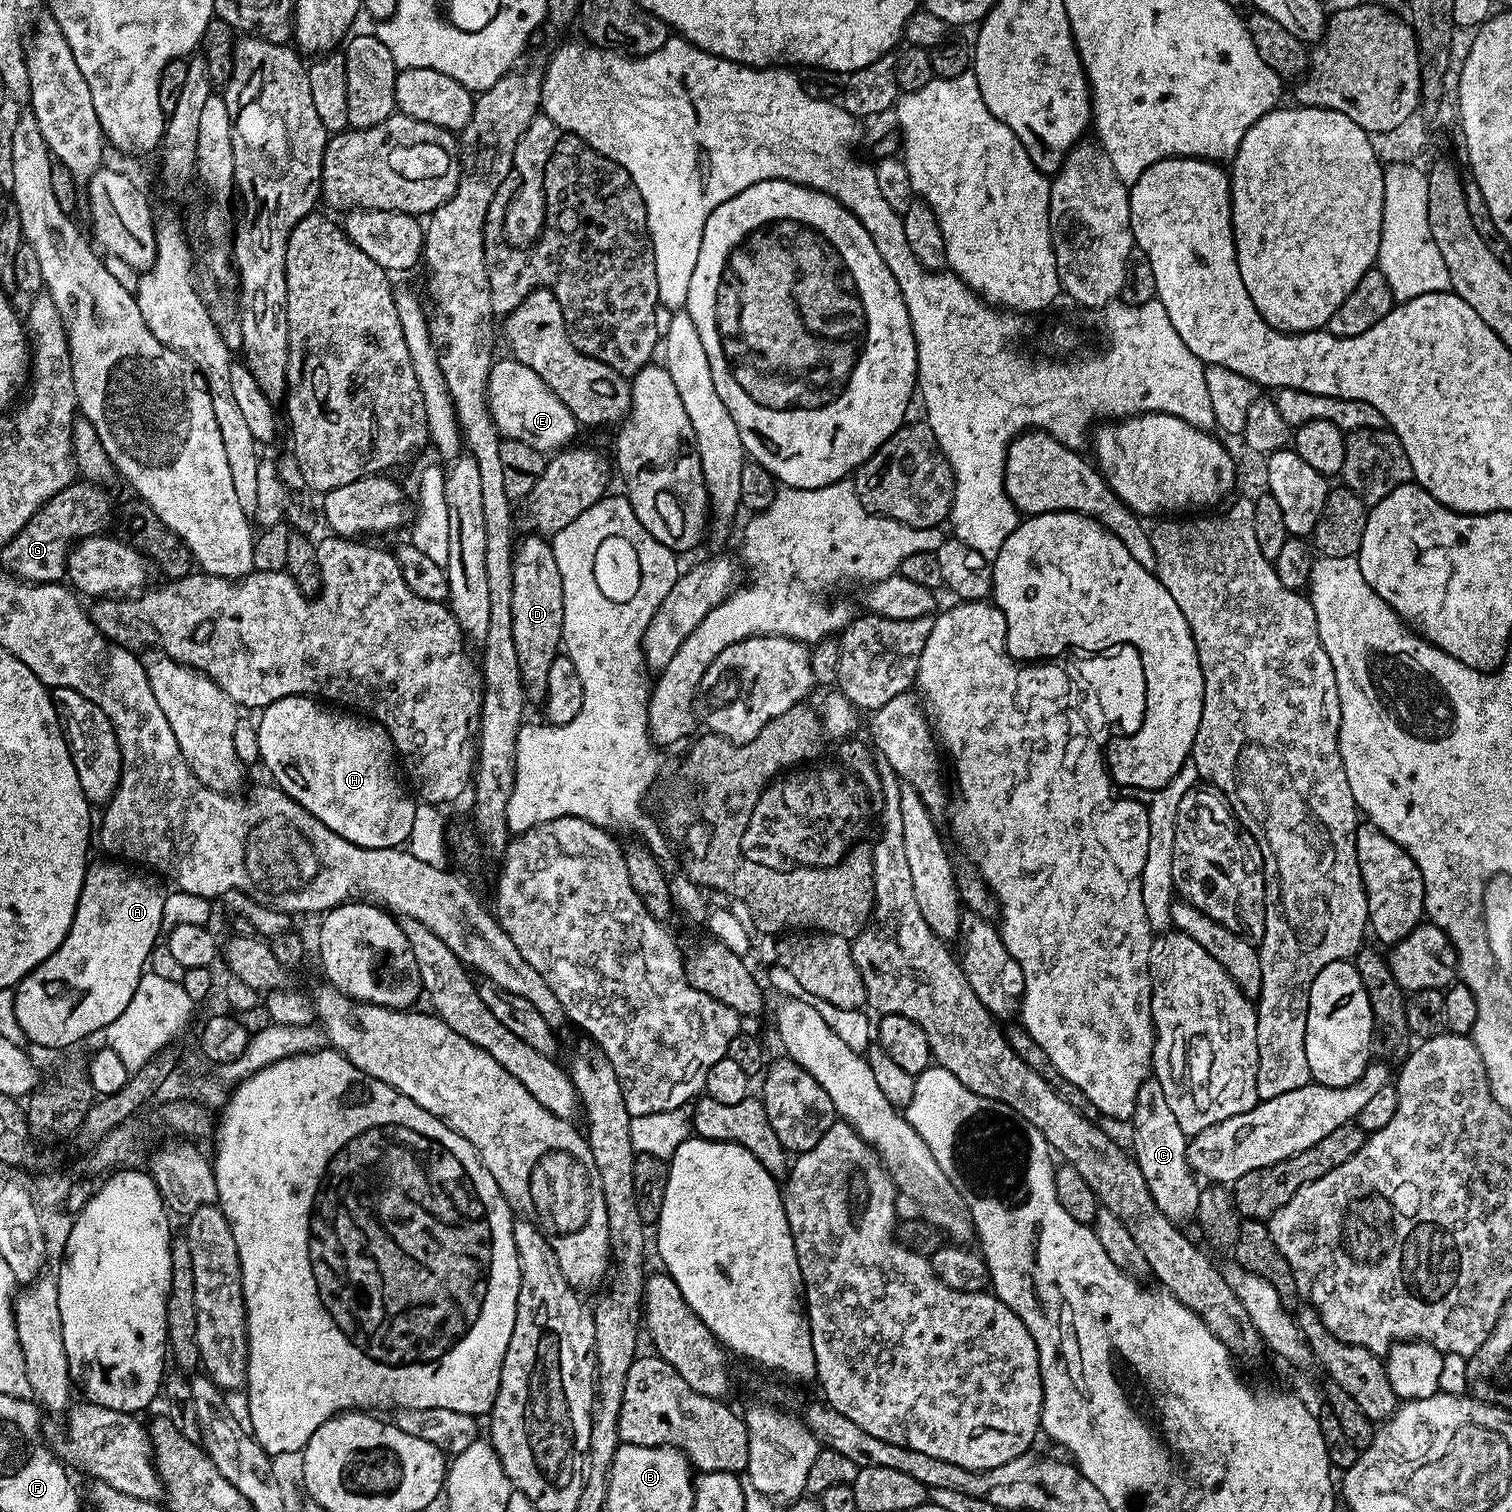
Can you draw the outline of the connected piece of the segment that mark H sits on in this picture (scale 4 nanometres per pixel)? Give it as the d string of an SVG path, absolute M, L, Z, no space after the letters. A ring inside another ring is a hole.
M287 696L270 702L255 721L259 763L268 767L275 787L281 788L291 800L302 805L334 835L359 848L401 847L410 834L417 801L406 791L402 780L400 785L396 777L398 753L392 746L390 734L371 718L343 716L340 712L327 712L323 706L310 696Z

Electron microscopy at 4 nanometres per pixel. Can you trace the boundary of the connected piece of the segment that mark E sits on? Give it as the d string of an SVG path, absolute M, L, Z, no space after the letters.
M515 358L507 359L497 359L488 375L488 405L501 437L526 442L526 446L534 446L534 450L545 454L571 445L578 431L574 414L562 406L550 386L530 366L522 366Z

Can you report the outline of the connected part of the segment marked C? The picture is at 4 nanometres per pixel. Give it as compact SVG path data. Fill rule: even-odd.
M1154 1078L1146 1079L1138 1086L1138 1098L1134 1098L1134 1114L1130 1121L1132 1127L1132 1152L1136 1164L1148 1184L1148 1190L1156 1206L1168 1219L1175 1222L1195 1217L1198 1208L1201 1185L1187 1161L1188 1133L1178 1126L1170 1106L1166 1103L1166 1094Z

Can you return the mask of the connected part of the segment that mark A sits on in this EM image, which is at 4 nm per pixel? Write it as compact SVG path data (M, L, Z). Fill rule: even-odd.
M108 862L112 864L96 864L89 863L87 870L84 872L84 885L80 891L78 898L78 906L76 913L72 919L70 930L66 934L64 941L58 946L58 950L54 950L54 954L50 954L50 958L46 958L40 965L24 977L14 989L14 1014L18 1018L18 1026L24 1031L24 1040L30 1042L33 1040L40 1048L68 1048L71 1044L76 1044L79 1040L84 1040L87 1036L92 1036L95 1032L103 1033L109 1026L110 1022L114 1022L114 1018L118 1018L118 1014L122 1014L122 1010L126 1010L126 1006L130 1006L130 998L134 998L134 990L138 990L138 982L140 977L146 971L144 963L148 960L148 955L152 952L152 947L156 944L156 939L161 939L164 923L162 922L162 906L164 905L165 889L160 889L152 880L147 880L144 876L139 876L127 863L124 862Z

